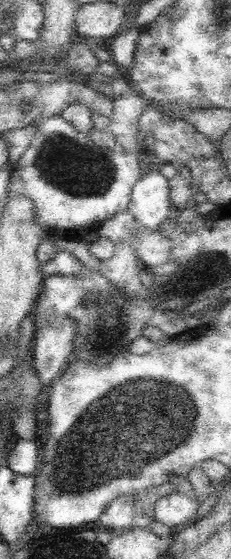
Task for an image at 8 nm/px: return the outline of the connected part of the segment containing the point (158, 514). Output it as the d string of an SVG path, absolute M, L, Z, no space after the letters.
M175 491L169 496L161 497L155 507L155 520L174 530L185 521L196 518L200 503L194 492Z

